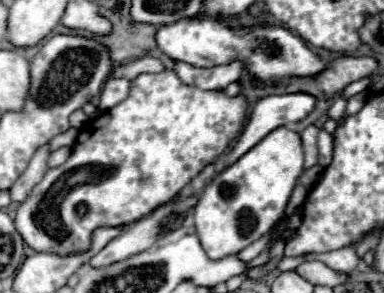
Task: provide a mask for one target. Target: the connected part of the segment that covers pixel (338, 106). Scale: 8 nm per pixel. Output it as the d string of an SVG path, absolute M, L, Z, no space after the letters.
M336 97L334 103L332 103L332 107L328 109L328 117L334 119L334 121L340 121L344 117L344 113L346 113L346 99Z

